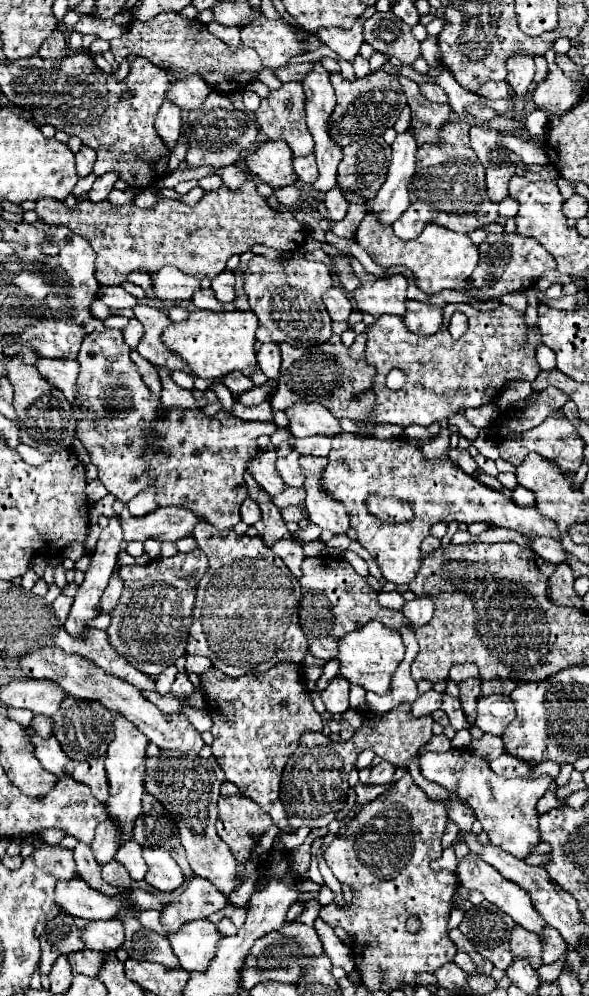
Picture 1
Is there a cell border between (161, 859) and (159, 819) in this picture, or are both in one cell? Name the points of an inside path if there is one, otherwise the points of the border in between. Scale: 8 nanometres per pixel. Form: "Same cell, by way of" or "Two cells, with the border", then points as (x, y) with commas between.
Two cells, with the border (142, 846), (154, 846), (169, 851), (173, 859), (181, 867), (184, 878)

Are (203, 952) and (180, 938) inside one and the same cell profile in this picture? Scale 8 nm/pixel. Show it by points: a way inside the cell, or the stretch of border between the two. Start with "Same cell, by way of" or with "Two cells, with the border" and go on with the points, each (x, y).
Same cell, by way of (192, 947)

